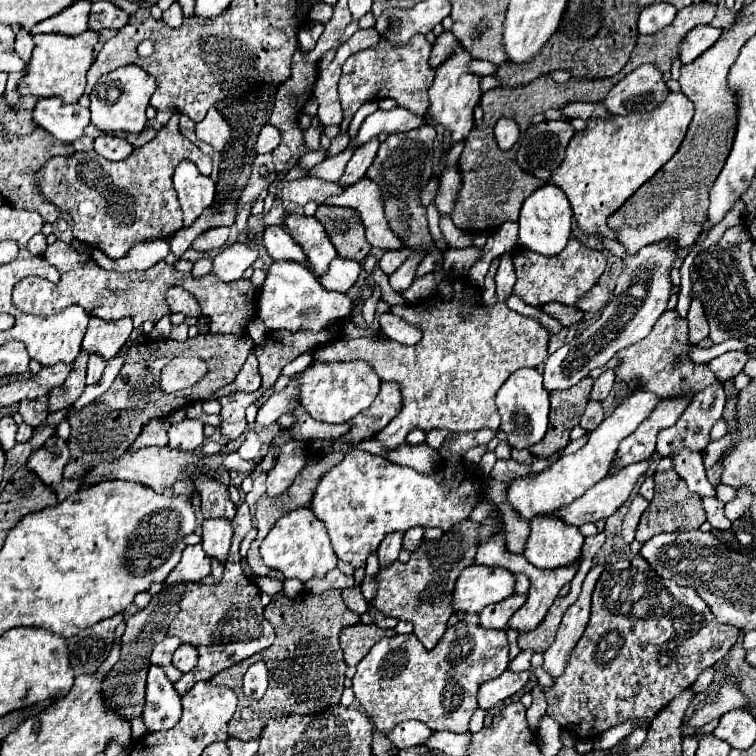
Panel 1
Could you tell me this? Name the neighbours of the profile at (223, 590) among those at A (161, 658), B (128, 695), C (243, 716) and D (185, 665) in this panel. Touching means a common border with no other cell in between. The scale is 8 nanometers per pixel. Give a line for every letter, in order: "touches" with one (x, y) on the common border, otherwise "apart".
A: touches (176, 636)
B: touches (179, 609)
C: touches (256, 652)
D: touches (193, 646)

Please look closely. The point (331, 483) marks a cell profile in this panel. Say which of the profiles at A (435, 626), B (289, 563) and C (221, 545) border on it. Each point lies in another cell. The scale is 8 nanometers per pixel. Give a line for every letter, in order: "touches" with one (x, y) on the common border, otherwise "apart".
A: touches (456, 524)
B: touches (326, 531)
C: apart

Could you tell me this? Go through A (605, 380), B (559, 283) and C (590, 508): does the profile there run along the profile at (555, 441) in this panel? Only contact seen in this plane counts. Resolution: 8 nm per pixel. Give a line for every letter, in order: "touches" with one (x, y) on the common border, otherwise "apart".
A: touches (591, 390)
B: apart
C: apart

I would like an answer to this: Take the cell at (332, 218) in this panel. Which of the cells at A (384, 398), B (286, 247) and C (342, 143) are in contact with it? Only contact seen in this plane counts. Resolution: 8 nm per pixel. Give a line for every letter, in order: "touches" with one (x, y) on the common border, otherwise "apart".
A: apart
B: apart
C: apart

